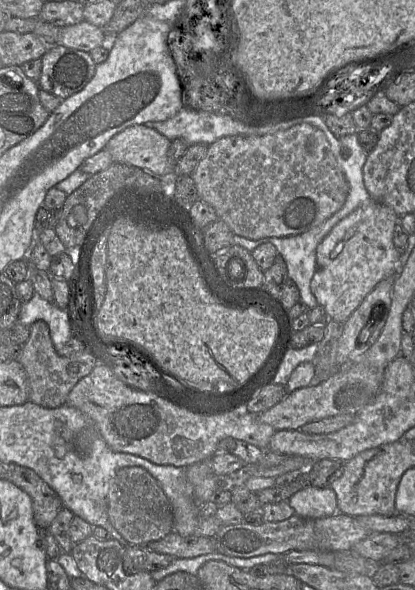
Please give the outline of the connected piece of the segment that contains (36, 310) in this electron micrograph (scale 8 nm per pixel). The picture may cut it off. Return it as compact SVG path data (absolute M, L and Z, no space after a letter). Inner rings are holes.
M34 293L27 303L21 305L18 322L24 326L31 326L39 320L48 325L55 350L60 350L72 337L67 309L60 309L54 302L48 302Z

